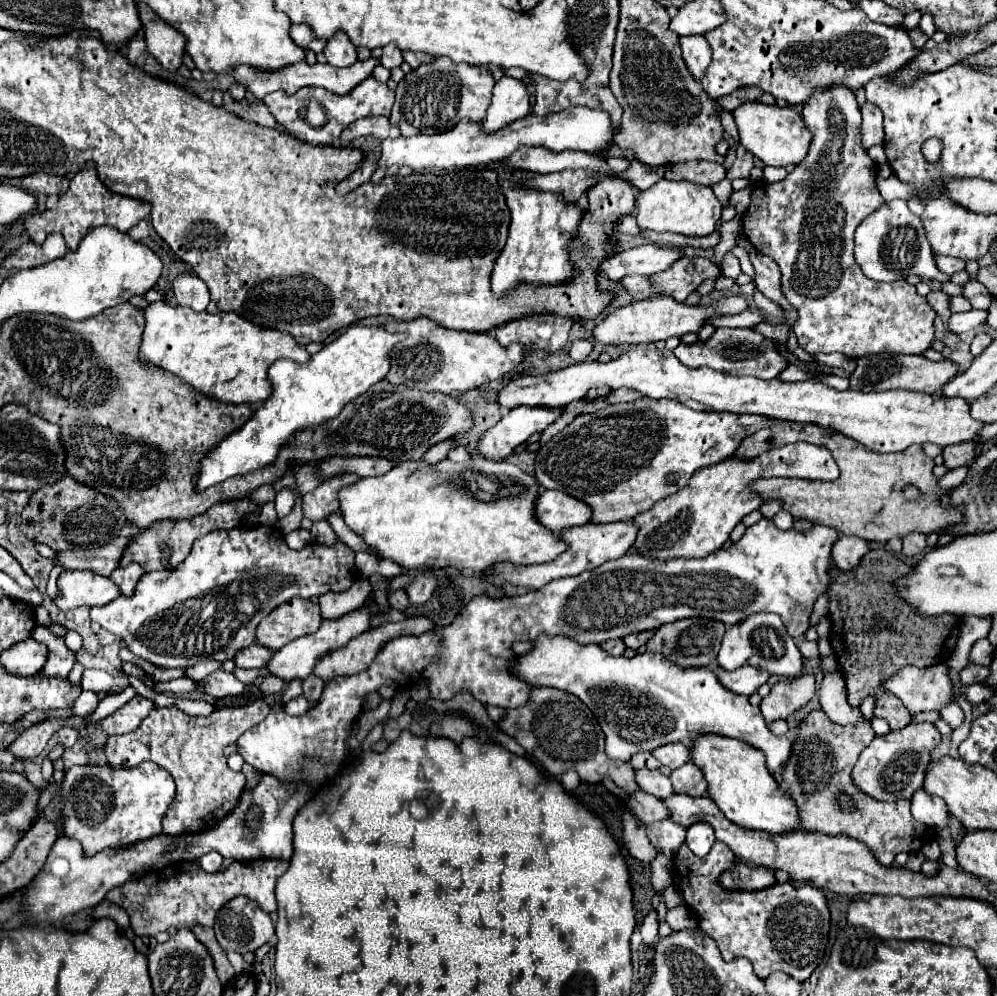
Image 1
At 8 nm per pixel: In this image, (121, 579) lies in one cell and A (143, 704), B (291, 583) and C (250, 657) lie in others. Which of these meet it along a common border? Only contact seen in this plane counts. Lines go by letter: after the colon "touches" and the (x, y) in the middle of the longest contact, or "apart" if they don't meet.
A: apart
B: touches (135, 588)
C: apart

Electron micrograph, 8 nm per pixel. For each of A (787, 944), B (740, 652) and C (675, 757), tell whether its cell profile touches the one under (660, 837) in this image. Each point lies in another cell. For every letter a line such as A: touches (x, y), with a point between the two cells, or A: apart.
A: touches (678, 850)
B: apart
C: apart

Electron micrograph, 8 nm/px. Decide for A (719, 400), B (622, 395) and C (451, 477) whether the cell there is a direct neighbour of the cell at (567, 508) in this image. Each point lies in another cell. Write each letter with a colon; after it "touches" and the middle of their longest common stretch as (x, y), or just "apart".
A: apart
B: apart
C: touches (538, 520)

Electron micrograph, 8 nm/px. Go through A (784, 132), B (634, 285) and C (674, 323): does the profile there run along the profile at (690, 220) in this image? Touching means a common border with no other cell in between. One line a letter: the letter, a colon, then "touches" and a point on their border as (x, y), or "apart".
A: apart
B: apart
C: apart

